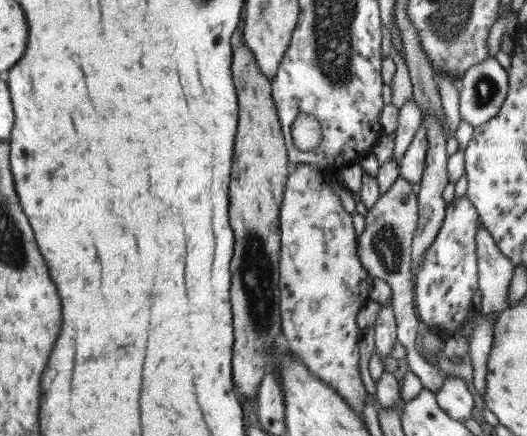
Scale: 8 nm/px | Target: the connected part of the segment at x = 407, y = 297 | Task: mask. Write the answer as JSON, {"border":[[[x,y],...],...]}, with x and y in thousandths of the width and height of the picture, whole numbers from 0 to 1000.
{"border":[[[753,406],[753,413],[738,429],[727,450],[715,456],[715,463],[700,482],[694,482],[693,521],[681,544],[676,544],[676,580],[683,596],[689,619],[693,619],[698,635],[706,642],[715,638],[738,654],[742,661],[744,713],[748,720],[748,741],[751,743],[751,784],[757,784],[769,798],[770,821],[776,821],[784,807],[789,807],[787,782],[793,775],[793,750],[797,736],[784,716],[784,667],[780,647],[780,615],[778,615],[778,562],[782,544],[791,518],[793,489],[789,470],[789,450],[780,438],[780,420]]]}

